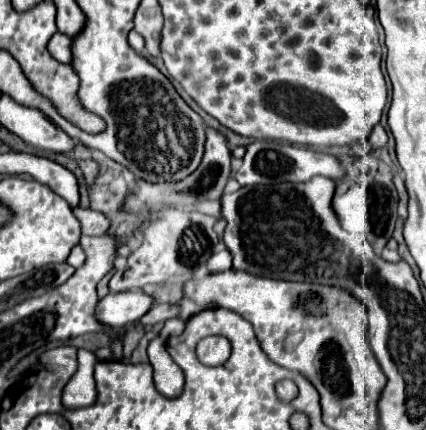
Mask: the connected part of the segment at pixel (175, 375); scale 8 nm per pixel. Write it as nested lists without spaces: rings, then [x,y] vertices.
[[[160,336],[150,342],[148,358],[154,368],[154,384],[158,392],[162,392],[164,396],[178,396],[184,386],[184,376],[182,370],[170,360],[164,348],[164,340]]]

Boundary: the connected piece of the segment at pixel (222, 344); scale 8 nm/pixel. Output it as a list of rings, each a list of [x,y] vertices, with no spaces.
[[[208,336],[200,340],[196,346],[198,360],[208,366],[220,366],[224,364],[224,356],[230,356],[230,344],[224,340],[224,336]]]

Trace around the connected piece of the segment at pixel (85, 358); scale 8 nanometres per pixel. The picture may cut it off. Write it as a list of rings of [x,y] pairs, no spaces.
[[[78,350],[78,372],[70,378],[64,388],[64,406],[68,408],[84,408],[90,406],[97,398],[94,380],[94,366],[96,366],[94,352]]]

